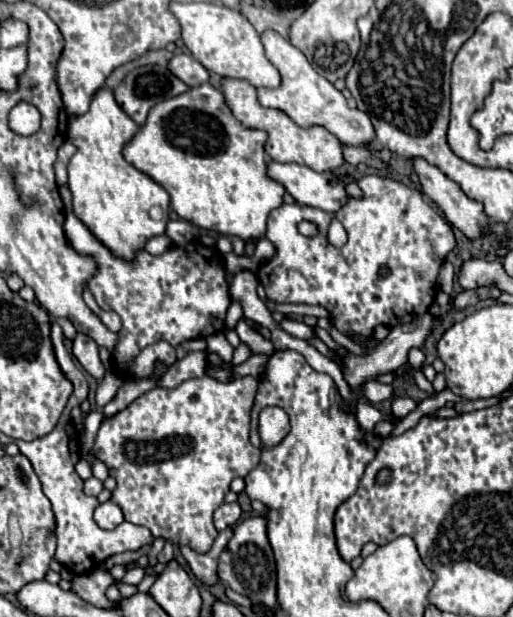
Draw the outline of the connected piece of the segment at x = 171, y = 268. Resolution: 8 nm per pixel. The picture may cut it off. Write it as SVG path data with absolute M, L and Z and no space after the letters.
M72 213L66 215L64 223L64 233L68 237L68 243L76 249L76 253L84 257L94 257L96 261L96 273L90 277L88 287L98 303L100 309L104 311L116 311L122 319L122 329L118 337L118 347L114 353L116 369L124 373L128 361L138 355L140 349L144 349L150 343L156 341L168 341L170 345L180 345L190 339L204 339L214 333L222 333L226 327L226 311L230 305L230 293L228 293L228 283L226 283L226 269L222 265L222 257L218 255L216 249L210 249L202 243L188 243L186 247L172 247L162 255L150 255L146 251L140 251L134 259L134 263L126 263L118 257L114 257L102 243L96 241L96 237L86 229L86 225L76 219Z

